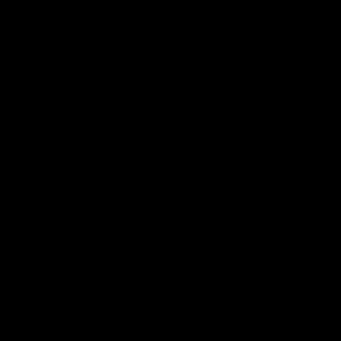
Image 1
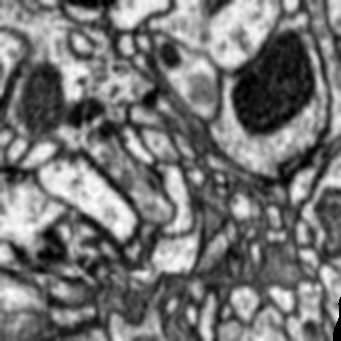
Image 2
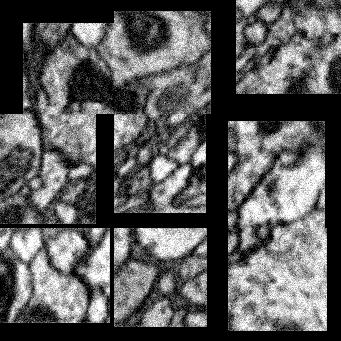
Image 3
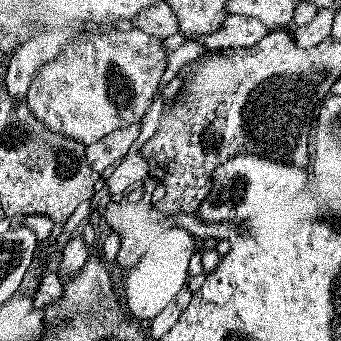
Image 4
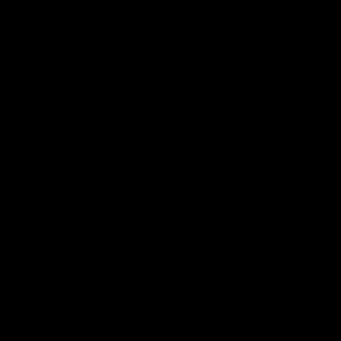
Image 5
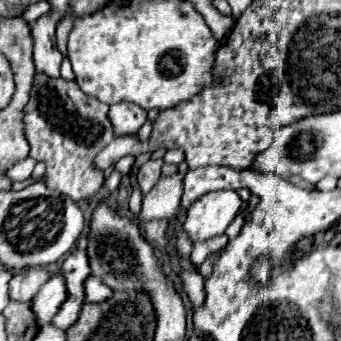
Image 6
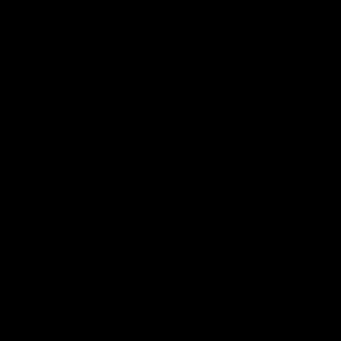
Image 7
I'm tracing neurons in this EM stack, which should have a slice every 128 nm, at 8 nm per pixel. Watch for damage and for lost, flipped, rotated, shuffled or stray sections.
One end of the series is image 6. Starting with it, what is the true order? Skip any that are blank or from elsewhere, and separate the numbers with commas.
6, 4, 3, 2

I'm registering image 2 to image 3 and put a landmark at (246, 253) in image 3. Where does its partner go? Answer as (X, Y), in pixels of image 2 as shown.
(101, 265)

